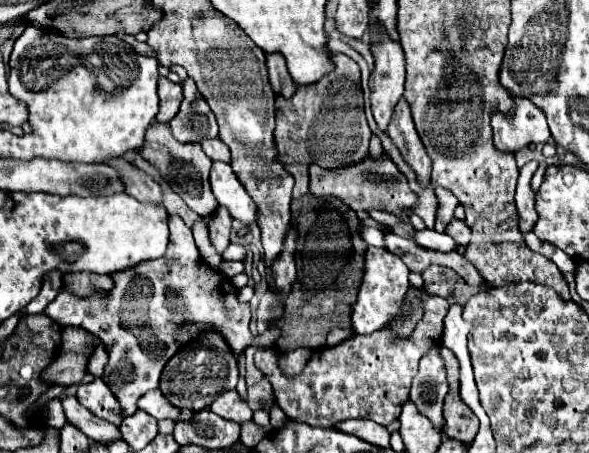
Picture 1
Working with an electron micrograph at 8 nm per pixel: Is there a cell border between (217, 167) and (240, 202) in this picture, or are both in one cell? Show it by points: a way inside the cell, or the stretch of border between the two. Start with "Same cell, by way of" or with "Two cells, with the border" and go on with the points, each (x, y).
Same cell, by way of (228, 186)

